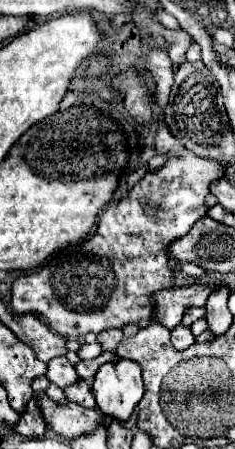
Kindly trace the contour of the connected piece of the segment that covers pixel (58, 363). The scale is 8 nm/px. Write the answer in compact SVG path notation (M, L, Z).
M57 356L57 358L51 358L47 362L47 374L45 374L53 384L57 384L59 388L65 388L73 382L79 380L73 364L65 358L65 356Z

